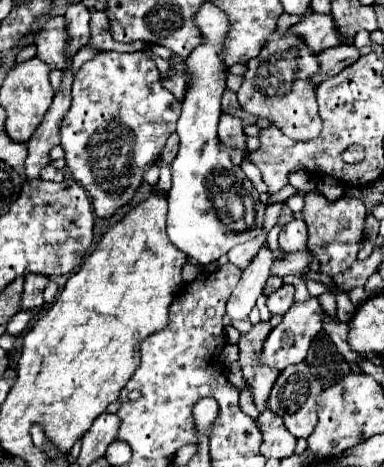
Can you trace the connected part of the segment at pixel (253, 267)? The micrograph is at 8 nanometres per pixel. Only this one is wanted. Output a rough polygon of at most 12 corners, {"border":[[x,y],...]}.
{"border":[[263,244],[227,302],[231,320],[247,318],[269,278],[273,252]]}

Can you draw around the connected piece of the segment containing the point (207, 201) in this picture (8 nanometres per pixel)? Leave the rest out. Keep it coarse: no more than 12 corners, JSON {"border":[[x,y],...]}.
{"border":[[203,4],[185,60],[167,234],[209,264],[263,230],[265,204],[219,148],[227,14]]}

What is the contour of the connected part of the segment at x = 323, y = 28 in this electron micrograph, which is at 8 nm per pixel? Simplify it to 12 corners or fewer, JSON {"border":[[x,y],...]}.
{"border":[[307,14],[291,32],[313,54],[341,44],[331,14]]}

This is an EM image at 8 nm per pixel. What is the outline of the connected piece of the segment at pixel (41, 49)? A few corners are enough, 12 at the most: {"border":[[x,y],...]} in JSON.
{"border":[[51,16],[35,34],[37,58],[67,66],[69,36],[63,16]]}

